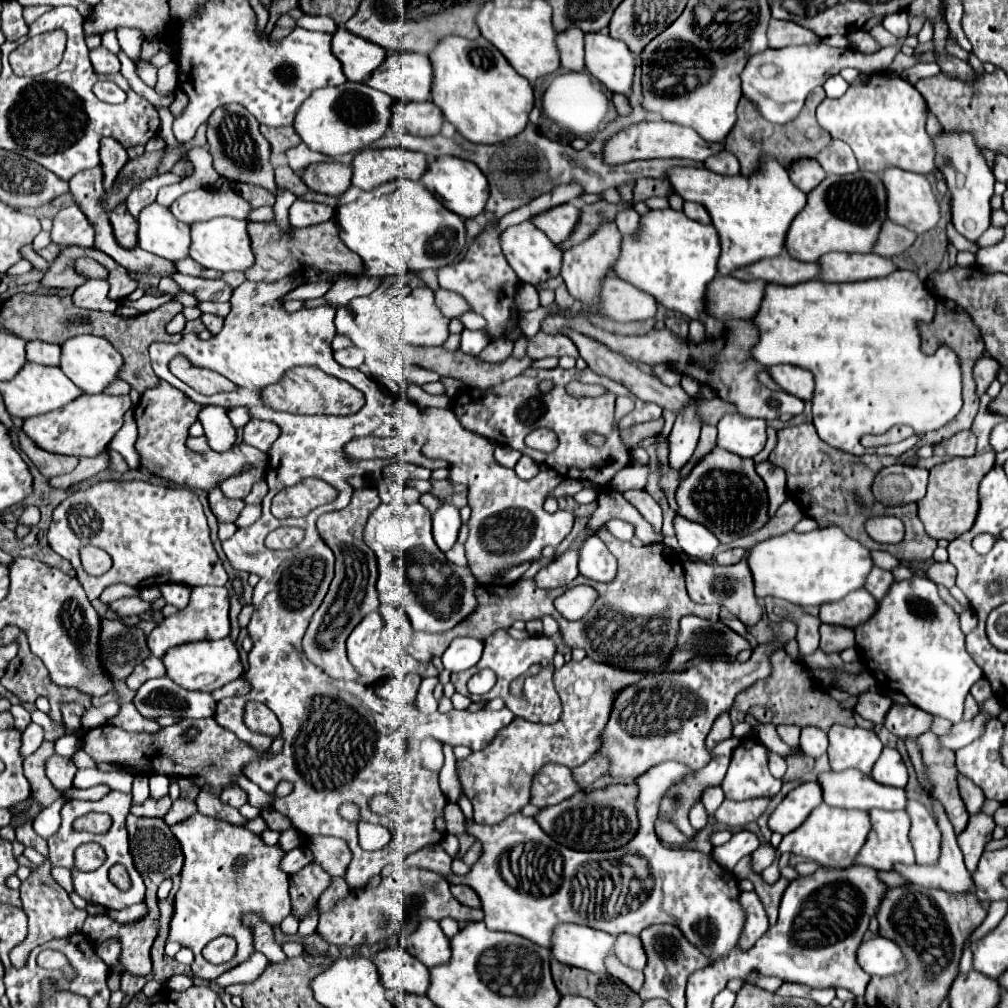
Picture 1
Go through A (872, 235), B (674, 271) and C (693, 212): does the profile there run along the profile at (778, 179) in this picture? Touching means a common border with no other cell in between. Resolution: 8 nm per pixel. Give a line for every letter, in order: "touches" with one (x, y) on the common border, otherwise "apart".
A: touches (791, 224)
B: touches (720, 245)
C: touches (702, 206)

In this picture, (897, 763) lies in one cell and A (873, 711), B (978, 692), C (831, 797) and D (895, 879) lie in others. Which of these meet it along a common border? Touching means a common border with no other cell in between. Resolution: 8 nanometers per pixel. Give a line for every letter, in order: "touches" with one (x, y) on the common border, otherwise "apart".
A: apart
B: apart
C: touches (885, 784)
D: apart

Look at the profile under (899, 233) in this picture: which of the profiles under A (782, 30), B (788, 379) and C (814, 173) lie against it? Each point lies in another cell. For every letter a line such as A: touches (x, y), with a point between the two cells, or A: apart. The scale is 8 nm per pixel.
A: apart
B: apart
C: apart

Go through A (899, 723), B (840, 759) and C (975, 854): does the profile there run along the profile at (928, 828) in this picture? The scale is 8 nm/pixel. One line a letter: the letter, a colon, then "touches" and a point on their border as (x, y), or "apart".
A: apart
B: apart
C: apart

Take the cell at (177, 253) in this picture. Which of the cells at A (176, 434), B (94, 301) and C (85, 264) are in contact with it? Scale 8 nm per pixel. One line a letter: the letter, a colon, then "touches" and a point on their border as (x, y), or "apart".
A: apart
B: apart
C: apart

